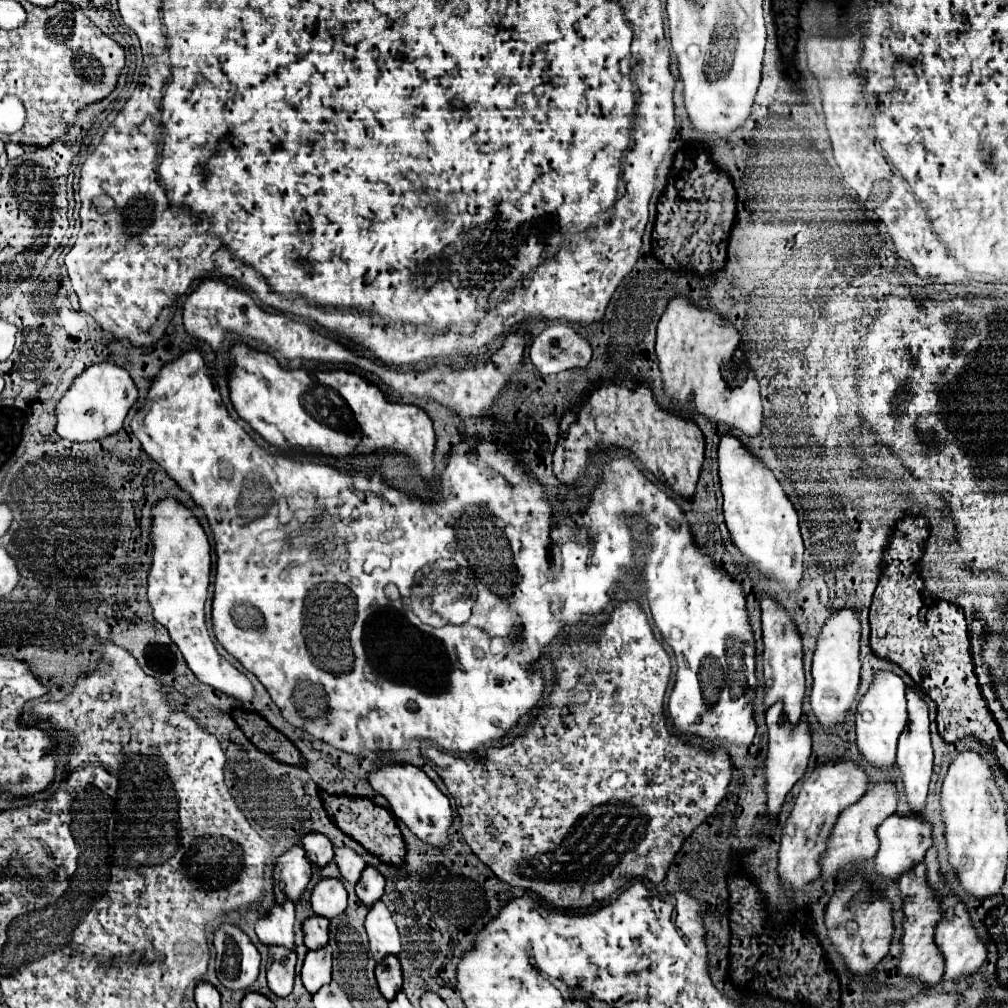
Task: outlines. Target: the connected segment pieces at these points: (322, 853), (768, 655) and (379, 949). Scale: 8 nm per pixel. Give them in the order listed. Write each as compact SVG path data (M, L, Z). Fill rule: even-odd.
M320 833L304 835L302 845L304 845L310 865L314 865L314 867L326 867L334 859L334 847L332 847L330 839Z
M764 595L762 599L762 641L764 641L764 709L774 703L784 703L784 715L792 727L798 725L802 717L802 699L804 699L804 671L802 671L802 641L792 623L792 619L784 613L784 609Z
M382 901L372 905L366 917L366 933L368 933L368 943L370 951L376 959L376 963L382 963L384 957L388 955L400 955L402 945L400 945L400 933L396 929L396 923L392 921L390 911Z

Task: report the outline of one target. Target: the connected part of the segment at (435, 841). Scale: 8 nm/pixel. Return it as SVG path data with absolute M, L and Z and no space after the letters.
M392 765L378 769L368 775L370 785L388 799L394 815L404 821L404 825L424 843L436 847L450 845L450 827L452 827L452 807L448 797L436 787L436 783L414 765Z

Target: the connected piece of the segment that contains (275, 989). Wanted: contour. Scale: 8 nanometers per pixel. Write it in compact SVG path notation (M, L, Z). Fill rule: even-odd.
M270 947L268 987L276 997L288 997L294 987L296 953L284 947Z

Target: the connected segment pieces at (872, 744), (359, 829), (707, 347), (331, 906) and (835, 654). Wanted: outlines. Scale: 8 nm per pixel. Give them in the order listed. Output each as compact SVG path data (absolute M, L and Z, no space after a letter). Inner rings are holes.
M876 673L868 693L858 705L856 713L856 745L860 755L876 769L890 773L896 761L896 743L908 723L906 685L896 673Z
M320 793L320 795L324 801L324 809L328 811L330 819L340 827L340 831L344 831L348 837L358 841L372 855L380 857L380 861L390 863L390 865L402 865L404 863L406 843L404 843L400 829L398 829L390 811L374 805L370 799L364 799L364 797L358 797L358 799L356 797L332 797L328 793ZM342 805L348 805L348 807L342 809Z
M676 297L668 303L664 315L658 321L658 337L656 337L656 357L658 367L662 373L662 387L670 401L686 401L686 389L692 399L696 413L704 415L714 425L734 427L736 431L744 433L746 437L756 437L762 429L762 401L758 391L758 381L750 367L746 365L744 347L740 345L740 335L736 329L722 321L712 311L702 311L686 301L686 297Z
M322 879L312 891L312 909L316 915L332 919L346 911L348 895L338 879Z
M842 609L840 613L834 613L824 629L820 631L820 639L814 651L814 663L812 663L812 695L810 705L818 719L820 729L832 731L834 727L840 727L846 723L846 715L858 695L858 683L860 683L860 621L852 609Z

